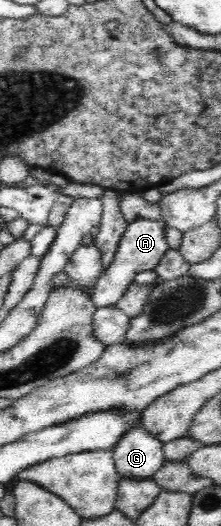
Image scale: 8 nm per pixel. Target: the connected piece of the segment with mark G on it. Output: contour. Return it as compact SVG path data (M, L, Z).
M140 421L122 435L114 449L114 462L119 477L148 479L154 477L165 463L163 445L150 435Z

